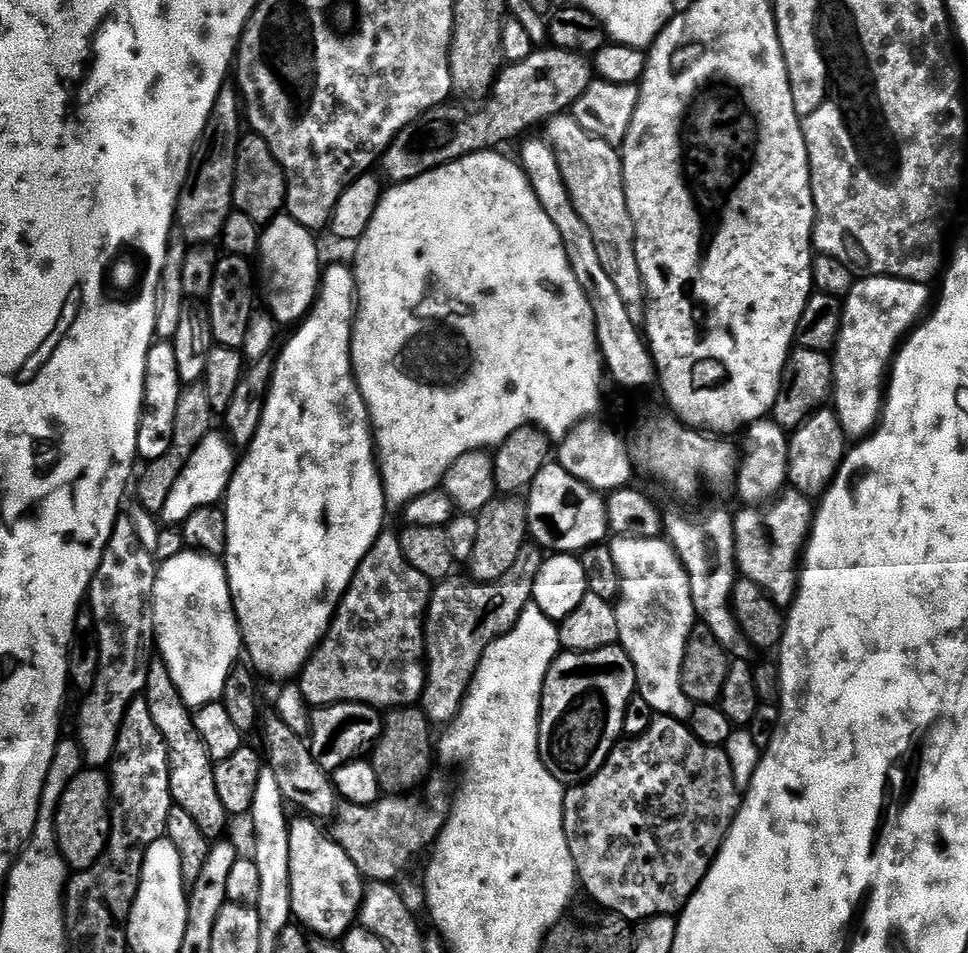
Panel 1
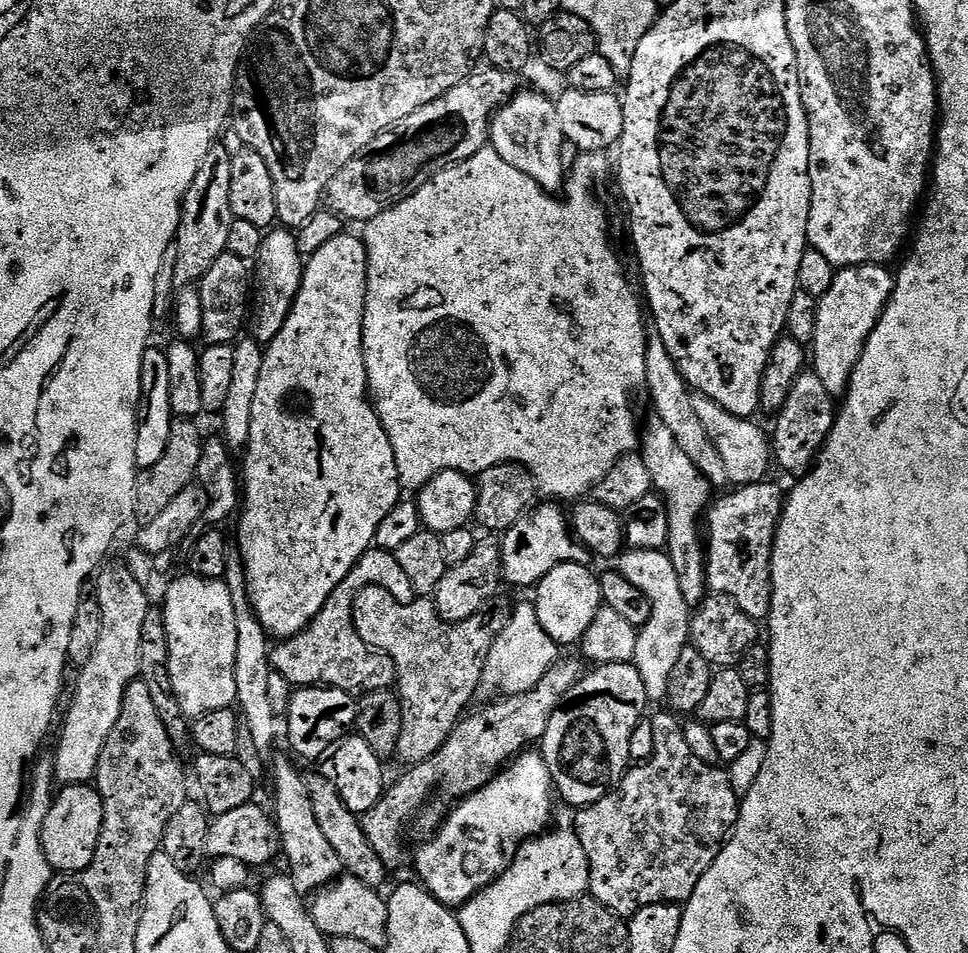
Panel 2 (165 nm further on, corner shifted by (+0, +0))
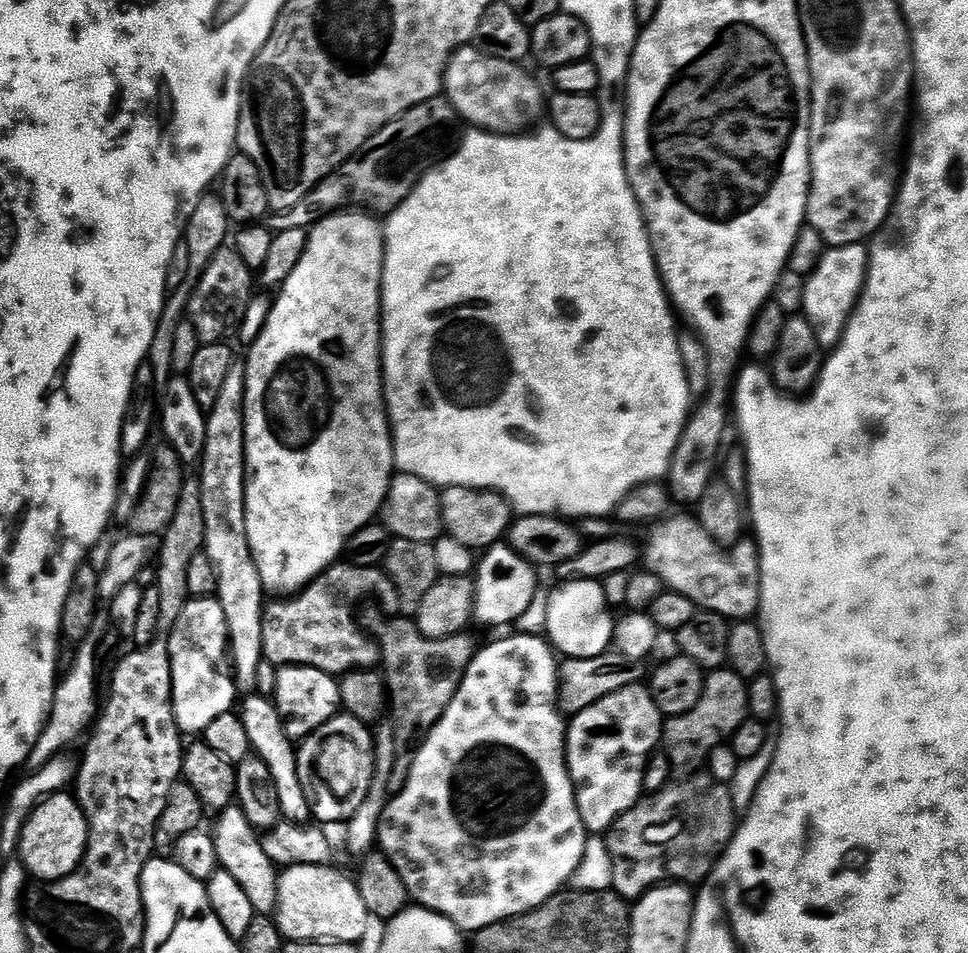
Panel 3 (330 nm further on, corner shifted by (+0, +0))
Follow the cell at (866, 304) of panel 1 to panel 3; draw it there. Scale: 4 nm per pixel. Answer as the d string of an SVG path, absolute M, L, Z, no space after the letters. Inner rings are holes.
M864 244L828 248L817 262L816 269L806 277L802 315L810 322L821 349L831 350L839 344L867 277L868 249Z

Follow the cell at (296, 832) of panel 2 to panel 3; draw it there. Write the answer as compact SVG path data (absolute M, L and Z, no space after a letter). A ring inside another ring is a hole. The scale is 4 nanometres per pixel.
M252 694L247 697L244 704L244 712L239 713L240 721L244 723L244 729L248 735L249 745L254 749L255 755L264 760L272 773L272 783L275 785L276 800L280 804L280 811L289 821L304 822L309 819L306 794L302 794L302 782L298 782L298 752L293 741L284 733L284 723L280 721L280 715L275 703L261 694Z

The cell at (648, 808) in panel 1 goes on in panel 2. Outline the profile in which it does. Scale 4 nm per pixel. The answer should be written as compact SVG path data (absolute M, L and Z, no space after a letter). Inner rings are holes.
M684 736L681 739L681 743L684 743L685 747L683 758L672 755L672 752L668 752L668 749L664 748L664 743L660 743L648 760L633 763L612 791L607 792L598 802L587 804L575 813L576 821L574 821L574 827L576 836L582 842L582 846L586 850L586 858L588 859L588 887L590 895L593 900L602 902L602 906L606 906L621 918L630 918L640 907L645 908L651 904L683 905L687 902L694 894L698 882L702 882L702 874L706 874L706 870L710 870L710 866L718 858L722 845L727 841L732 829L735 828L740 820L742 800L732 785L729 773L723 767L716 764L707 764L702 758L698 758L698 754L694 754L694 750L690 750L690 742L686 742Z

